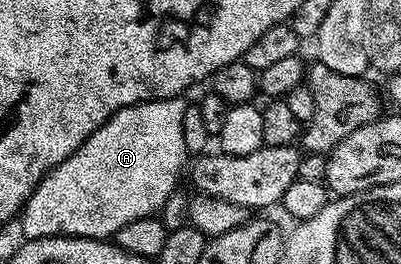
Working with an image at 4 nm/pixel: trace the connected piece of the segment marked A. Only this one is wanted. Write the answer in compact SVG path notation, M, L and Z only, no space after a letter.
M185 96L169 97L129 105L116 111L116 115L109 117L75 153L64 159L64 163L42 176L42 182L20 210L21 236L28 241L45 237L110 239L127 223L155 216L179 188L178 176L181 173L183 176L188 165L188 154L184 147L184 111L187 104Z

